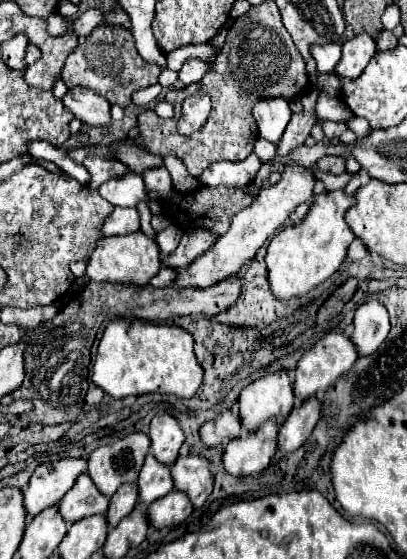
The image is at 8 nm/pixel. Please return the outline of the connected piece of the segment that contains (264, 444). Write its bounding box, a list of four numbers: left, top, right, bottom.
[223,421,277,475]

